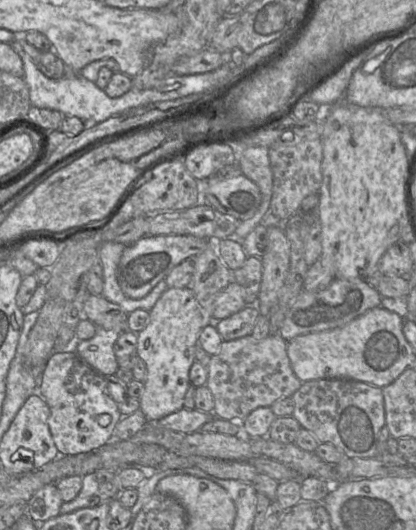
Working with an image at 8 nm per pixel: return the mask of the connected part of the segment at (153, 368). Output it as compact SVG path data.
M188 287L167 288L148 313L148 324L137 333L136 354L147 368L144 392L139 404L147 421L157 422L183 408L184 397L190 386L189 370L195 361L198 337L209 319Z

